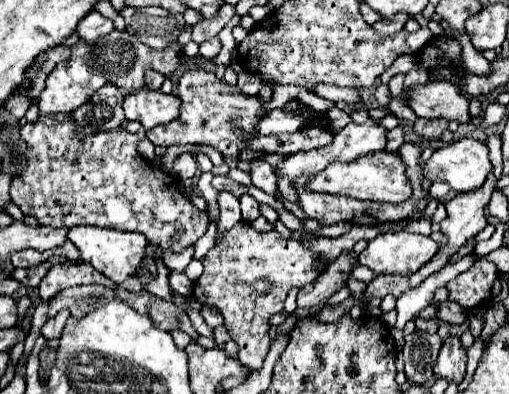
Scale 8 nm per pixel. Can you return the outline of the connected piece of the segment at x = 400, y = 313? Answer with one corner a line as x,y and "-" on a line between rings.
469,253
461,261
443,267
443,271
437,271
435,275
429,275
419,287
415,287
413,291
409,291
403,297
399,297
397,299
397,323
391,329
393,339
401,345
403,343
403,327
405,327
405,323
409,319
413,319
421,309
425,309
433,301
433,295
435,295
435,291
439,287
445,287
453,277
457,277
463,271
467,271
479,259
481,259
479,255

